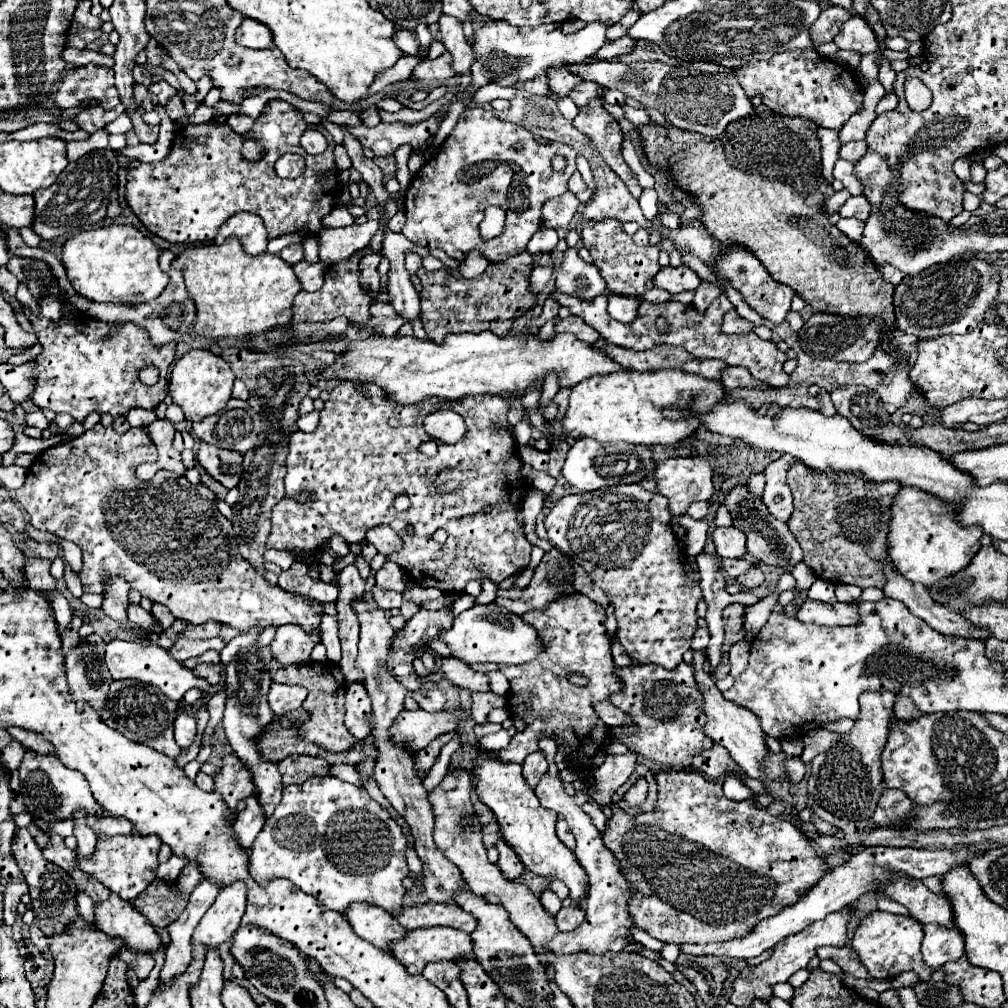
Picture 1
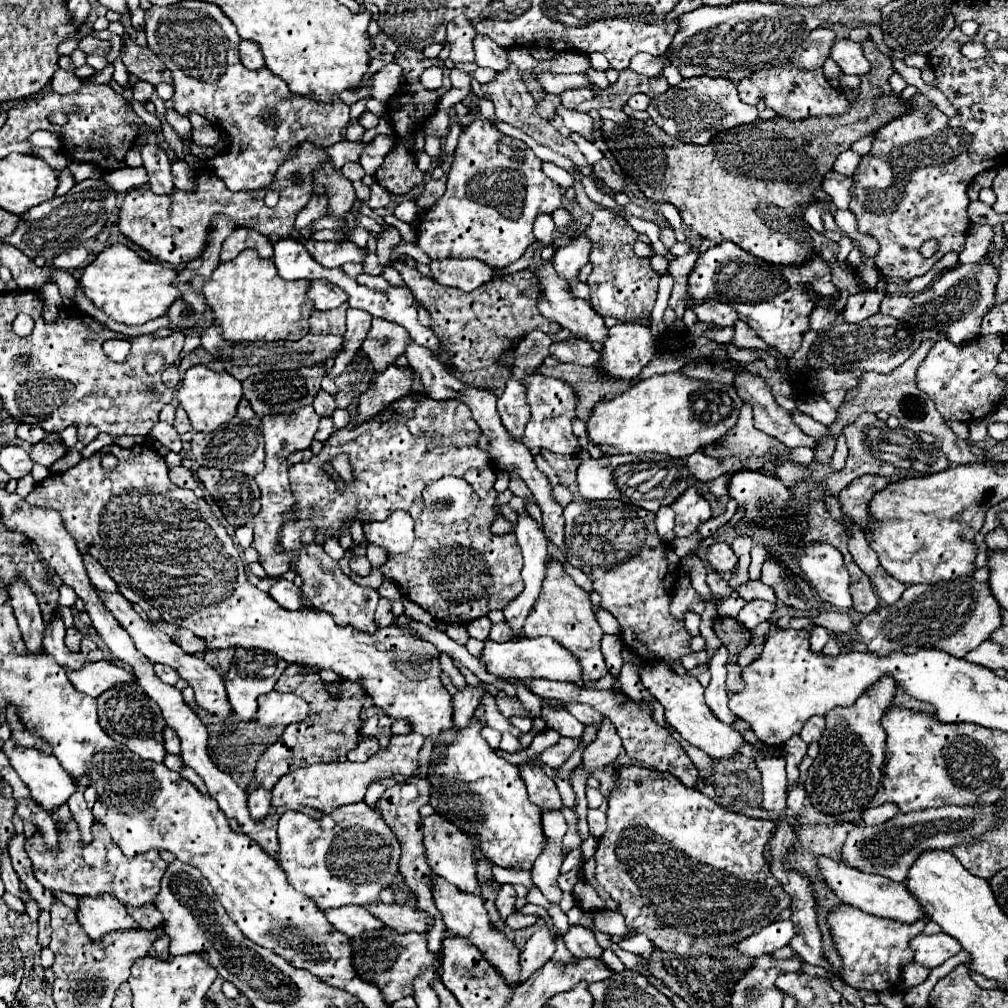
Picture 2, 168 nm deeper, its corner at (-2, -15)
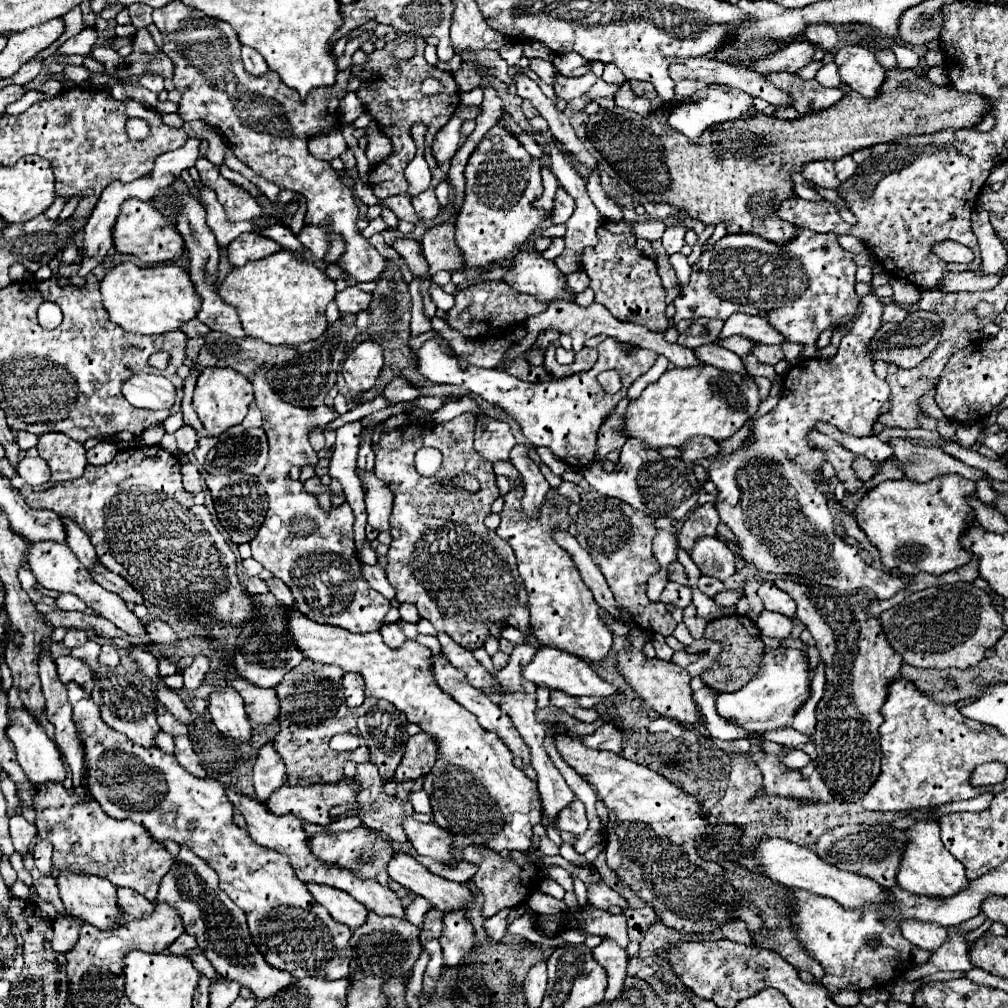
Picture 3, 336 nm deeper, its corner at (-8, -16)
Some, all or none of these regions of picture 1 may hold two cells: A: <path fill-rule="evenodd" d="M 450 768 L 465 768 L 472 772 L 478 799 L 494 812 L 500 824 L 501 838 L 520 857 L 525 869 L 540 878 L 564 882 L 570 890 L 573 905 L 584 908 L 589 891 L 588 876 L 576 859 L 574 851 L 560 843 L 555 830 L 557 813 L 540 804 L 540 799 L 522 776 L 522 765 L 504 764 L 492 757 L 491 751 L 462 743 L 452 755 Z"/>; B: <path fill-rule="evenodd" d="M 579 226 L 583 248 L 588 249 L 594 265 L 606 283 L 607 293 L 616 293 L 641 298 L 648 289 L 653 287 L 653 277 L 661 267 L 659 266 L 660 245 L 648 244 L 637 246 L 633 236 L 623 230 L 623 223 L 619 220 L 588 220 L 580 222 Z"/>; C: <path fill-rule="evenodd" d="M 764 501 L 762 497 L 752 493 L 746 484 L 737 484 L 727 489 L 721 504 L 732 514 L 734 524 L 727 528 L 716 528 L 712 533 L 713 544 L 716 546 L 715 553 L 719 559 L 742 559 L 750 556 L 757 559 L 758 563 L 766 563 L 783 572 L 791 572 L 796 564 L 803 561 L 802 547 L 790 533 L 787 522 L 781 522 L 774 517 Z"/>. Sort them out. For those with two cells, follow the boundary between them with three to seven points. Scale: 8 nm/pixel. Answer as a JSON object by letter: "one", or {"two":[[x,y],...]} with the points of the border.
{"A":"one","B":"one","C":{"two":[[732,526],[744,534],[746,553],[748,555]]}}

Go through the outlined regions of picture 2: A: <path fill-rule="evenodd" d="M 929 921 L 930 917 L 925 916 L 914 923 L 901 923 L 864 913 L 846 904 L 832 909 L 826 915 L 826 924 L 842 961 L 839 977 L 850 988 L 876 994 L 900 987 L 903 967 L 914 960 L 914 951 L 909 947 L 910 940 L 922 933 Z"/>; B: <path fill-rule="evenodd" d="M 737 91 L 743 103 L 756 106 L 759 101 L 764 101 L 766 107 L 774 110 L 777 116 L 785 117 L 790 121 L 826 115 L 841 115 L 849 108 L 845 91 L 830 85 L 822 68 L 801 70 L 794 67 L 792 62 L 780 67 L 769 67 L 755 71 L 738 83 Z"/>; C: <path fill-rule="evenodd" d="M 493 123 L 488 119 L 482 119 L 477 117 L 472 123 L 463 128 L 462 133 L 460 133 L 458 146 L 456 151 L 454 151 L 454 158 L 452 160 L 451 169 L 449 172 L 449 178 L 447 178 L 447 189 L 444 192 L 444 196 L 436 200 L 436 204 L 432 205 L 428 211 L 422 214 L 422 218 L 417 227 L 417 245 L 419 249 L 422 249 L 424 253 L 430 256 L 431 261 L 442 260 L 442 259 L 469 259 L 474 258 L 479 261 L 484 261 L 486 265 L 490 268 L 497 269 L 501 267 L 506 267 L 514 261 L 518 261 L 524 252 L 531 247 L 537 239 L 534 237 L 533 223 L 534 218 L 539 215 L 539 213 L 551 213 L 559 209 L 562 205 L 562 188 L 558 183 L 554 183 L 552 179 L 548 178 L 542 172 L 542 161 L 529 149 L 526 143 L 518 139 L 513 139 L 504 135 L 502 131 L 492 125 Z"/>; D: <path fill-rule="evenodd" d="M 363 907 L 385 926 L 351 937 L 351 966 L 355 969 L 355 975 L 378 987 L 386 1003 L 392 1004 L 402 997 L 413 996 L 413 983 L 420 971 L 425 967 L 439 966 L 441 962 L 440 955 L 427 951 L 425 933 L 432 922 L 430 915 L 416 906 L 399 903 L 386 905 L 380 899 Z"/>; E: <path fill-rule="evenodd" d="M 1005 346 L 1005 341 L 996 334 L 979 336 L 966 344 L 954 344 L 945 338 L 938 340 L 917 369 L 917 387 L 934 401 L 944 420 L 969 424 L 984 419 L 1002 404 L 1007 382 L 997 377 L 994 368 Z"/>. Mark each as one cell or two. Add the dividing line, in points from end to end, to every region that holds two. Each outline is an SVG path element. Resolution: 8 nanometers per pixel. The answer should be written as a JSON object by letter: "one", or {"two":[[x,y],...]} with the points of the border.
{"A":"one","B":"one","C":"one","D":{"two":[[384,926],[389,926],[393,930],[414,930],[424,934]]},"E":"one"}

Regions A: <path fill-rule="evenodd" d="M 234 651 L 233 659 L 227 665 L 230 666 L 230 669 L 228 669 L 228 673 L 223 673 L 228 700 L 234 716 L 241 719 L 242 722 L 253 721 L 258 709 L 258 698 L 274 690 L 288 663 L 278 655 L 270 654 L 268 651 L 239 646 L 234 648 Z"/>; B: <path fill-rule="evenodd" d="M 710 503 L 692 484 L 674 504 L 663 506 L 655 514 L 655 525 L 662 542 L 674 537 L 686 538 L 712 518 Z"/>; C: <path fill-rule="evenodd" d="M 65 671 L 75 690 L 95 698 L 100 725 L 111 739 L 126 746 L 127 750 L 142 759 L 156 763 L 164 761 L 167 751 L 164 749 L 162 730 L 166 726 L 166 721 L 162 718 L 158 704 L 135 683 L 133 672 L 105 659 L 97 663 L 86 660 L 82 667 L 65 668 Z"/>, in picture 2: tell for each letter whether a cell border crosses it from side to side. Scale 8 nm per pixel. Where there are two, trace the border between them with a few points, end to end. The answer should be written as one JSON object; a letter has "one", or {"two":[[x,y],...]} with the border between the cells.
{"A":"one","B":{"two":[[669,506],[674,513],[672,530],[675,536]]},"C":{"two":[[134,682],[122,682],[110,686],[95,698]]}}

